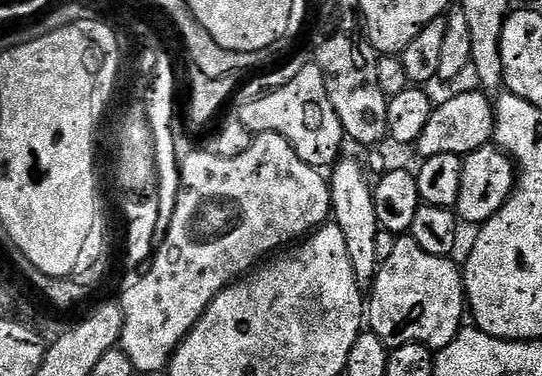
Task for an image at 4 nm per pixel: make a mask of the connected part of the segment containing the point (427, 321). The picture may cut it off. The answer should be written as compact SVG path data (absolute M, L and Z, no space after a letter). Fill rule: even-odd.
M409 237L395 238L394 248L392 249L392 257L388 257L388 261L384 261L378 268L378 274L374 277L374 282L368 291L368 327L373 331L376 337L380 337L380 341L386 343L387 348L393 349L400 345L408 345L409 343L419 343L431 349L441 349L447 347L449 343L458 336L459 331L464 326L462 320L462 311L467 310L468 304L466 302L466 293L464 290L464 275L458 267L454 264L455 260L450 257L436 257L432 253L424 253L424 249L420 249L420 245L416 245L416 241Z

